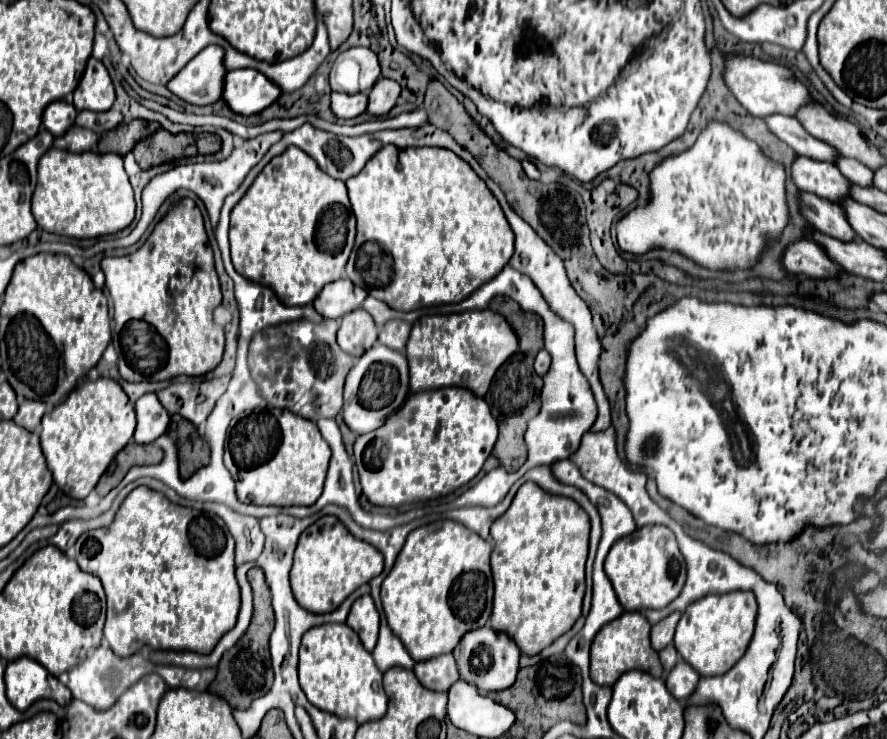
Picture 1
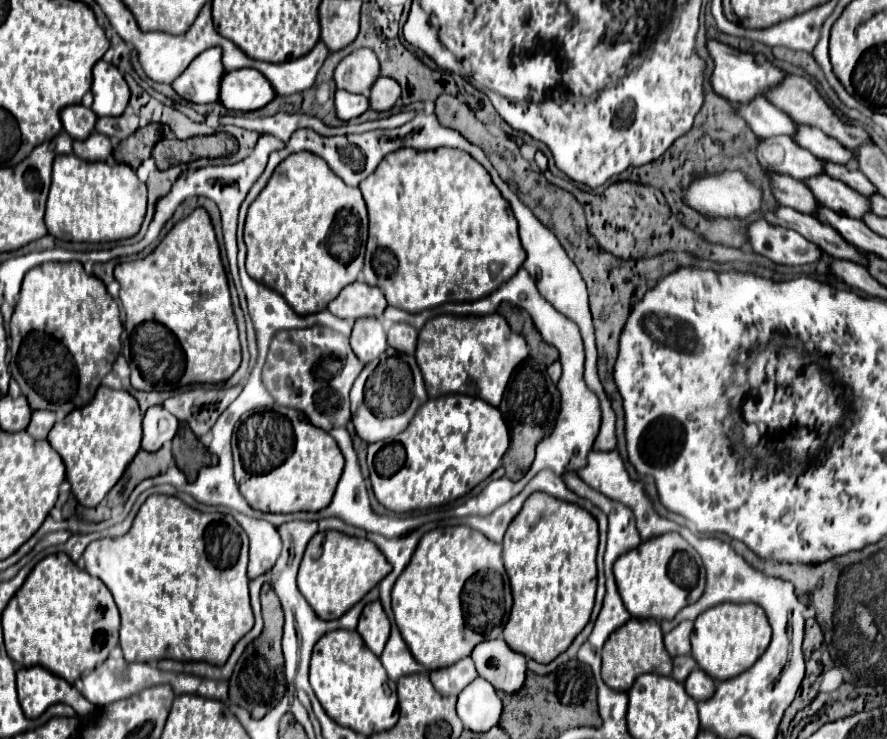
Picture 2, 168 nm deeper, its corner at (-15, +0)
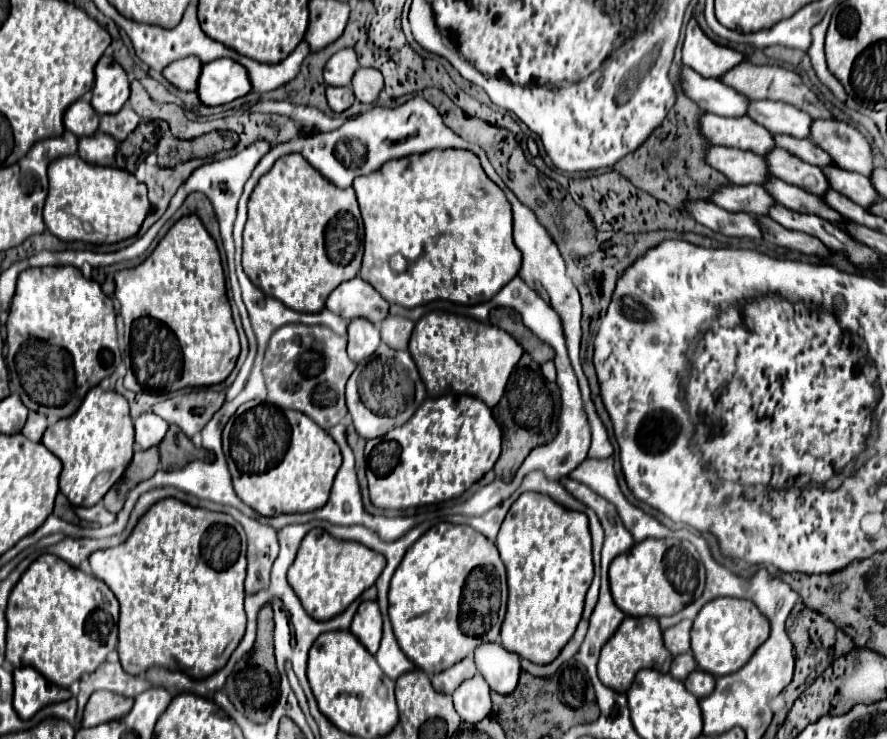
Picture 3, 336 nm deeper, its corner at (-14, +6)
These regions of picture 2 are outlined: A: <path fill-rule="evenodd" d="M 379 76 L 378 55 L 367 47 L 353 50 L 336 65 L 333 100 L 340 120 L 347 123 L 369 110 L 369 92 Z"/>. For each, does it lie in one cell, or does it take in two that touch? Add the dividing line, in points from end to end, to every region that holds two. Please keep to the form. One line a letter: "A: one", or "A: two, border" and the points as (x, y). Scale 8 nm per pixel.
A: two, border (334, 89), (340, 88), (353, 93), (362, 93), (368, 97)

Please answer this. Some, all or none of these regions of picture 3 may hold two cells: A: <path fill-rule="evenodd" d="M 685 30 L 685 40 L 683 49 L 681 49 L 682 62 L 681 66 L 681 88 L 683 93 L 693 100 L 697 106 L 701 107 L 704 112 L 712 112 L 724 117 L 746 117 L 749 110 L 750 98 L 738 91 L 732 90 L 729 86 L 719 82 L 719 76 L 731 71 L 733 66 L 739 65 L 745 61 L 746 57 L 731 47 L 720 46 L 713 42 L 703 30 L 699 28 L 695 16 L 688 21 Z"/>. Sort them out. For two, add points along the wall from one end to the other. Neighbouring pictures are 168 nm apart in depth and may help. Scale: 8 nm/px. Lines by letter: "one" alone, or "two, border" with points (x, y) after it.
A: two, border (684, 65), (705, 77), (715, 77), (717, 79)

